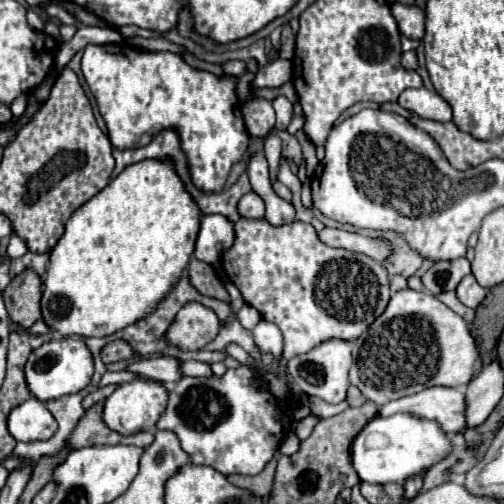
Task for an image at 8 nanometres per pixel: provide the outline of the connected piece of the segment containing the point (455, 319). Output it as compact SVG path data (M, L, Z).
M401 289L391 295L387 309L353 341L349 381L377 407L423 391L425 387L463 387L471 381L479 361L469 323L427 291Z

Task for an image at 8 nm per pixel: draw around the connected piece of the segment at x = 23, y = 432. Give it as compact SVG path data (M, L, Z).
M35 397L23 401L7 415L7 429L15 441L49 439L57 431L53 415Z

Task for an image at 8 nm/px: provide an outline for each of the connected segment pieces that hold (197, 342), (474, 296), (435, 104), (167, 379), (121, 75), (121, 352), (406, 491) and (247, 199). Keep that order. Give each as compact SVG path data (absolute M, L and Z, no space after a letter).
M189 301L183 305L169 325L165 339L171 347L179 347L183 351L199 351L203 349L219 331L219 317L213 309Z
M467 275L467 277L457 285L457 297L459 297L459 301L463 301L463 305L467 305L467 307L471 307L471 309L475 309L475 307L483 301L485 293L487 293L487 291L475 281L473 275Z
M425 87L405 89L399 95L399 105L423 119L431 119L431 121L439 121L439 123L453 119L451 105L439 93L429 91Z
M151 357L151 359L139 359L127 365L127 371L135 373L141 379L151 379L159 383L175 383L181 379L177 371L177 359L175 357Z
M87 45L81 71L97 99L115 149L145 147L163 129L179 129L193 183L205 191L219 191L225 185L231 165L249 145L233 77L219 79L207 71L191 69L175 53L139 53L129 45Z
M115 339L115 341L109 341L103 351L101 351L101 361L103 363L115 363L115 361L123 361L123 359L135 359L139 357L133 347L123 341L123 339Z
M423 473L423 477L411 477L411 481L405 481L403 483L403 499L415 499L419 493L421 493L421 487L423 487L423 479L425 479L427 473Z
M255 191L243 195L241 201L239 201L239 213L243 217L247 217L247 219L259 219L259 217L263 217L265 215L263 199Z

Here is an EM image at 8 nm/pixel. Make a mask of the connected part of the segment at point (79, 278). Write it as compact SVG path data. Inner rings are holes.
M171 157L145 159L125 167L101 193L71 215L63 237L53 247L41 299L45 323L61 335L107 337L151 315L187 269L187 261L195 251L199 221L199 205L195 205L195 197L185 189Z

